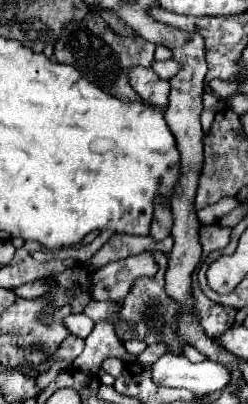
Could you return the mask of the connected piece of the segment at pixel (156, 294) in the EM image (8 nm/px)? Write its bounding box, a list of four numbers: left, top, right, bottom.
[119,253,181,353]

